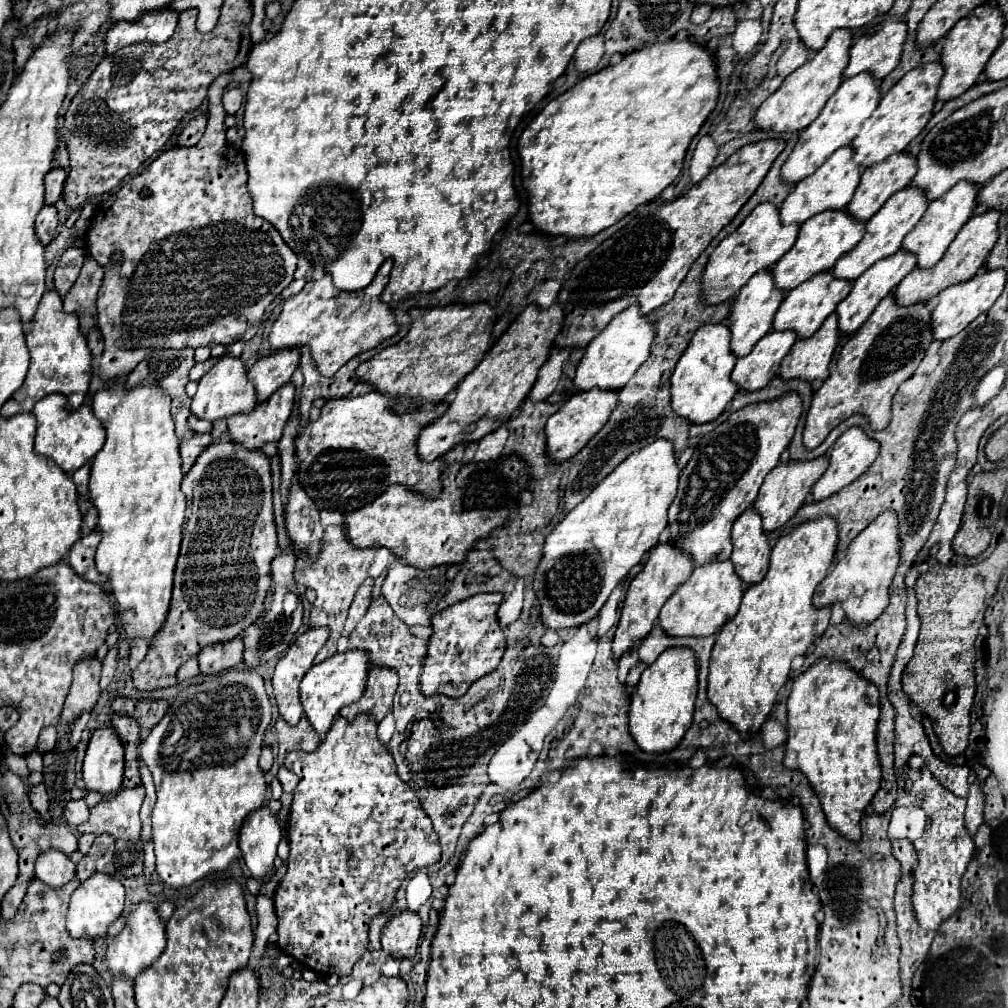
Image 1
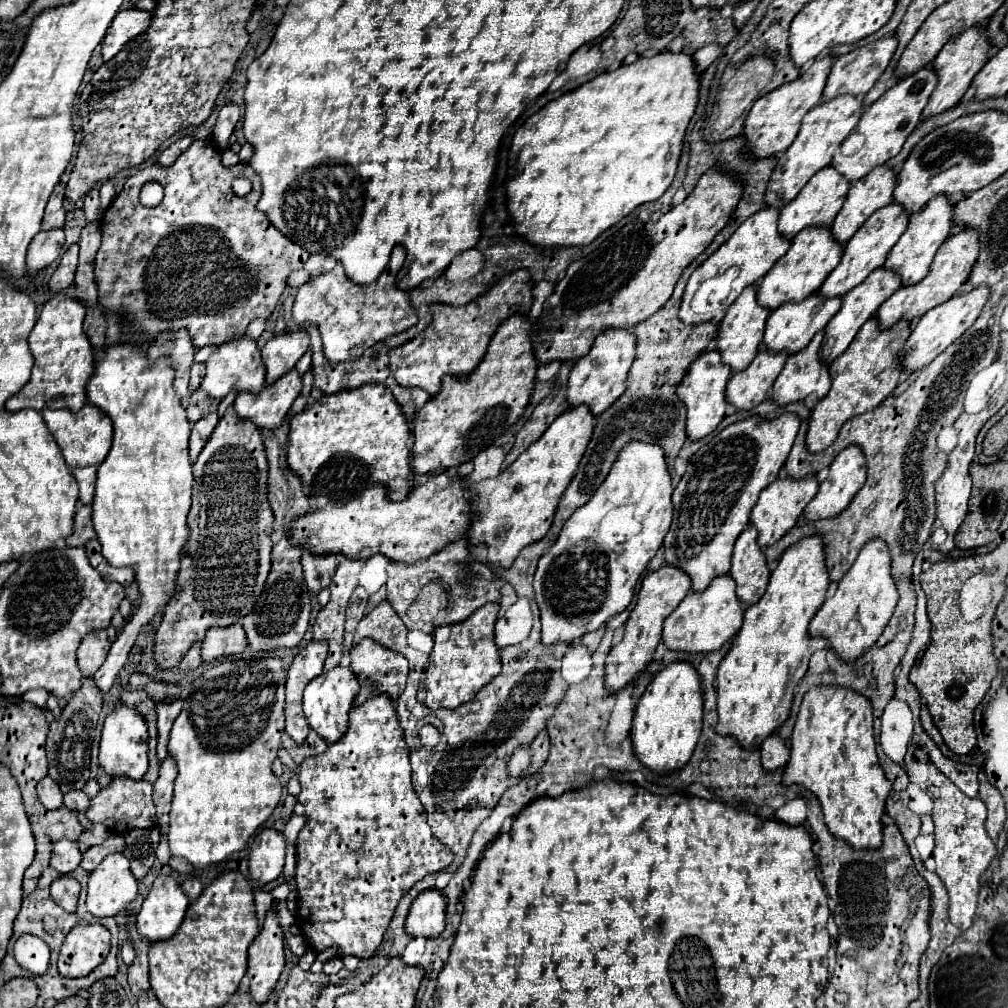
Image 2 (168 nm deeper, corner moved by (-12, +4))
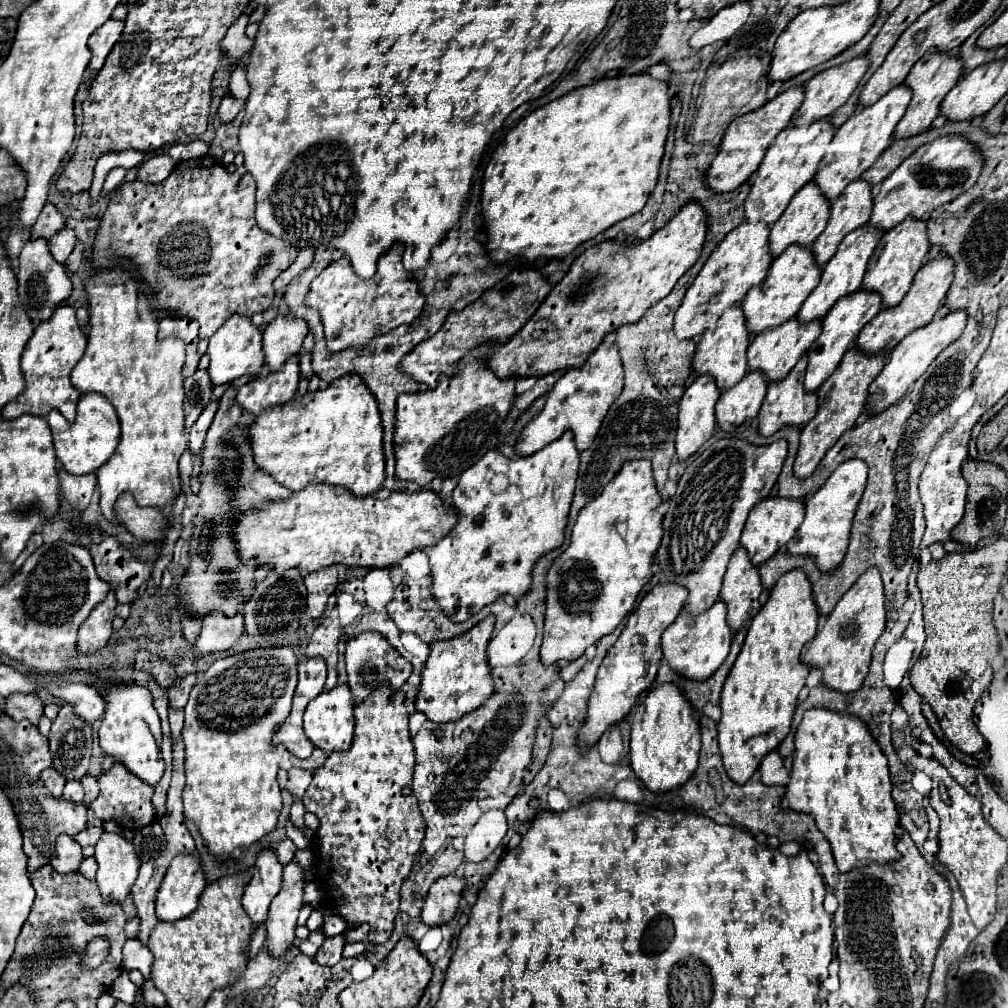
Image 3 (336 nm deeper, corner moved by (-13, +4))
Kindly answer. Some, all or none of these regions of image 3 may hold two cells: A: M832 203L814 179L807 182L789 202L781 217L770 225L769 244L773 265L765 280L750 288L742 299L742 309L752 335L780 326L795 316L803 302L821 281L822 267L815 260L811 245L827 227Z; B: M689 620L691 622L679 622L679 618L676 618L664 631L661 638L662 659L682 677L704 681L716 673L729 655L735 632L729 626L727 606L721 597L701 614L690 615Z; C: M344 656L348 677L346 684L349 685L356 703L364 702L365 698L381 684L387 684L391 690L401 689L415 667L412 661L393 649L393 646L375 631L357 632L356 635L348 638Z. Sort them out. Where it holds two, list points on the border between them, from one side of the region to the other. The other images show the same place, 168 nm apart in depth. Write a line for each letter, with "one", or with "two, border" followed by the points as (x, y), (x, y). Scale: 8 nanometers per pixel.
A: two, border (809, 247), (790, 244), (774, 257)
B: one
C: one

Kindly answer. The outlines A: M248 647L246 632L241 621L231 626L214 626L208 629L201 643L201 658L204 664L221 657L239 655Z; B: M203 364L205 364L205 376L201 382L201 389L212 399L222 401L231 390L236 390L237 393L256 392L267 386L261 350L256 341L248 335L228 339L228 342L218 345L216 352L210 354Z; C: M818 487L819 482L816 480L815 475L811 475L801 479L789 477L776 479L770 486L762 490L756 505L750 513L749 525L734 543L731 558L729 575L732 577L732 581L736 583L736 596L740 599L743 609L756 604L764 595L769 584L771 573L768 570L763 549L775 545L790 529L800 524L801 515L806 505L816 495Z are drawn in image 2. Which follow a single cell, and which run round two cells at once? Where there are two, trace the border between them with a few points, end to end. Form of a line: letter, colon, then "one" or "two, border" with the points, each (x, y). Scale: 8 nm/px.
A: one
B: one
C: two, border (749, 525), (756, 530), (756, 543), (762, 549)

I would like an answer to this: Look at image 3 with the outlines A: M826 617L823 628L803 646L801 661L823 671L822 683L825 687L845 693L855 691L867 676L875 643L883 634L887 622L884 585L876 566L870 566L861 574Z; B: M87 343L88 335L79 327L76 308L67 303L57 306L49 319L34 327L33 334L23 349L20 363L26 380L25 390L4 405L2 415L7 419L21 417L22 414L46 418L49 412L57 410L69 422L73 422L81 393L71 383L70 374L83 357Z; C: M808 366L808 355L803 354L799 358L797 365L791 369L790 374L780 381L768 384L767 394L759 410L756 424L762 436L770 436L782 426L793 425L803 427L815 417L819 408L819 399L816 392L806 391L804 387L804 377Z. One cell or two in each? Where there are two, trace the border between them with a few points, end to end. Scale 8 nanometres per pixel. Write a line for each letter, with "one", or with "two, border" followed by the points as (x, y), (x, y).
A: one
B: one
C: one

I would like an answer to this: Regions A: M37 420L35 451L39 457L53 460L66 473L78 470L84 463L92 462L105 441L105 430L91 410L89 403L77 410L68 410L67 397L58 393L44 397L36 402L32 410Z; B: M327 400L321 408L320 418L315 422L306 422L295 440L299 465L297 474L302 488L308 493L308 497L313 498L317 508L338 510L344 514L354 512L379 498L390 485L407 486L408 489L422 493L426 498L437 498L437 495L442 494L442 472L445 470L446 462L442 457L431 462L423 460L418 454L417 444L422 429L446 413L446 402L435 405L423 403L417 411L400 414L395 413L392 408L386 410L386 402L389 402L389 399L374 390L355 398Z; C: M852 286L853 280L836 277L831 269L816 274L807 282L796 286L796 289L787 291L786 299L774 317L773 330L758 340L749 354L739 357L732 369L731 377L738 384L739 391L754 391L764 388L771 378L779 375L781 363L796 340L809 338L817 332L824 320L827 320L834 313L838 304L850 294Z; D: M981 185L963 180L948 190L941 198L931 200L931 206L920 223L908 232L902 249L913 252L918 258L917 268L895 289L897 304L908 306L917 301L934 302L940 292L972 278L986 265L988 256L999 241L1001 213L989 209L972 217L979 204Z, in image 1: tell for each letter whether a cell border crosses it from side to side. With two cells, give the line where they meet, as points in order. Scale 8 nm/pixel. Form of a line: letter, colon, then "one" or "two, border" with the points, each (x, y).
A: one
B: one
C: two, border (773, 329), (791, 329), (798, 339)
D: two, border (972, 217), (955, 235), (947, 250), (935, 264), (930, 267), (917, 267)

